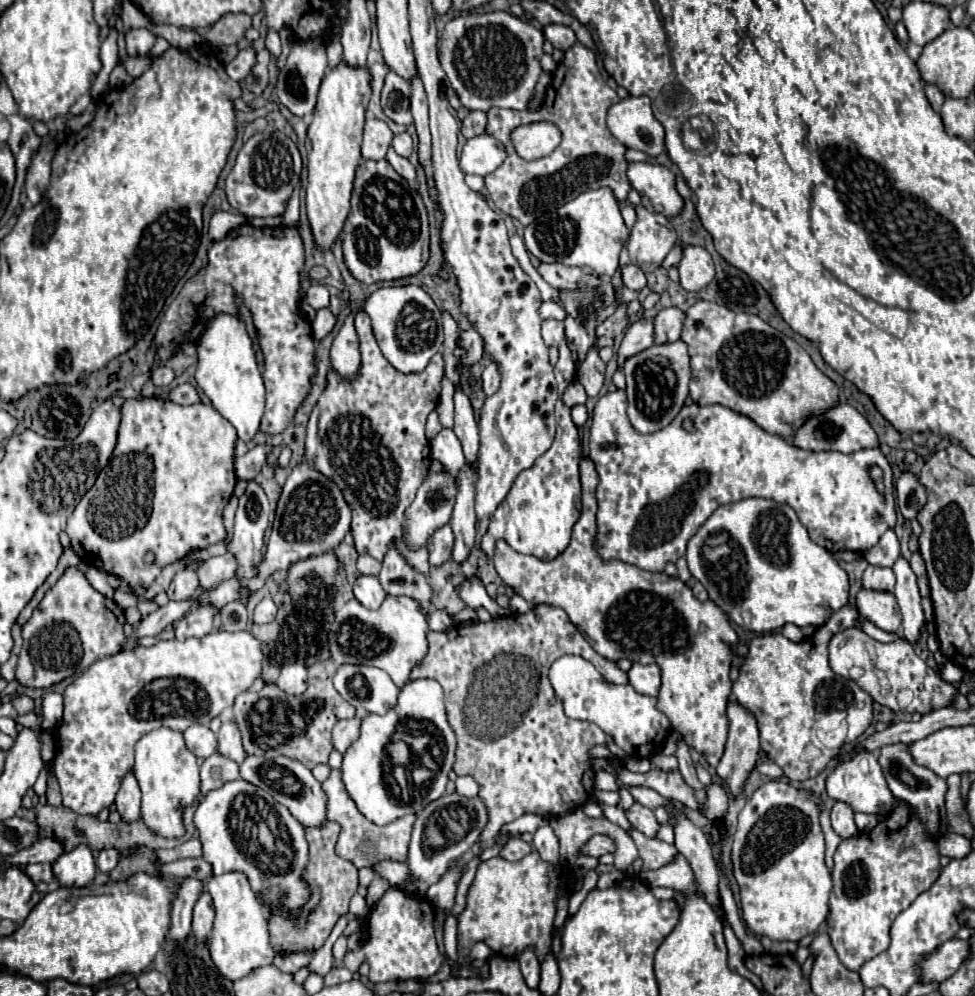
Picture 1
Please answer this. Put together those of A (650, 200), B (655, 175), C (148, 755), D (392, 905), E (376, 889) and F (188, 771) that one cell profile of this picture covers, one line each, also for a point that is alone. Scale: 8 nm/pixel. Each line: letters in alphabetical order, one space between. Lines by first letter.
A B
C F
D
E

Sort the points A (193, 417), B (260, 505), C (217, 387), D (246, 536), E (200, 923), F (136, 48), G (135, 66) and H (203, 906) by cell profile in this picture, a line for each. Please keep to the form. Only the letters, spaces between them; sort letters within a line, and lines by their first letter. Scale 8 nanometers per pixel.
A
B D
C
E H
F
G

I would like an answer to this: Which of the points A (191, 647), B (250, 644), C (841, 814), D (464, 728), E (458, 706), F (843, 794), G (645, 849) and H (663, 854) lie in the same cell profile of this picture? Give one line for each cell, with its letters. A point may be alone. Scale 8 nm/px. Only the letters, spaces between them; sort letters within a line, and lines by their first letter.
A B
C
D E
F
G H

